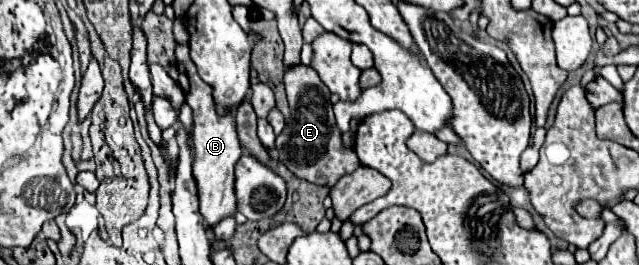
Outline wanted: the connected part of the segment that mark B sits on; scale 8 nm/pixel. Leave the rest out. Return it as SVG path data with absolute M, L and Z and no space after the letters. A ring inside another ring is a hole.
M177 44L175 48L175 58L177 58L177 70L179 70L179 82L185 92L185 100L193 110L193 178L197 184L197 196L199 196L199 212L205 218L207 228L215 226L219 220L233 216L235 214L235 196L233 196L233 168L237 160L241 158L241 144L237 138L235 130L235 116L217 116L211 88L205 84L197 68L189 56L189 46L187 44Z

